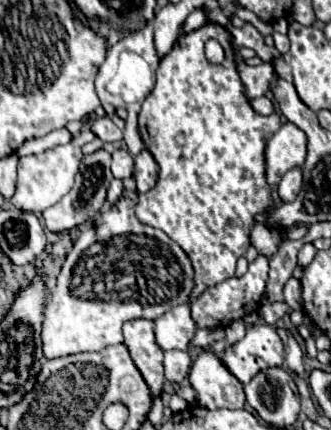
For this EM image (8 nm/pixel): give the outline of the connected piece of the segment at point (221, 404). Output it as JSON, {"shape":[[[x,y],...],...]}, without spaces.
{"shape":[[[203,349],[189,371],[189,383],[207,409],[243,409],[245,393],[239,379],[225,367],[221,357]]]}

